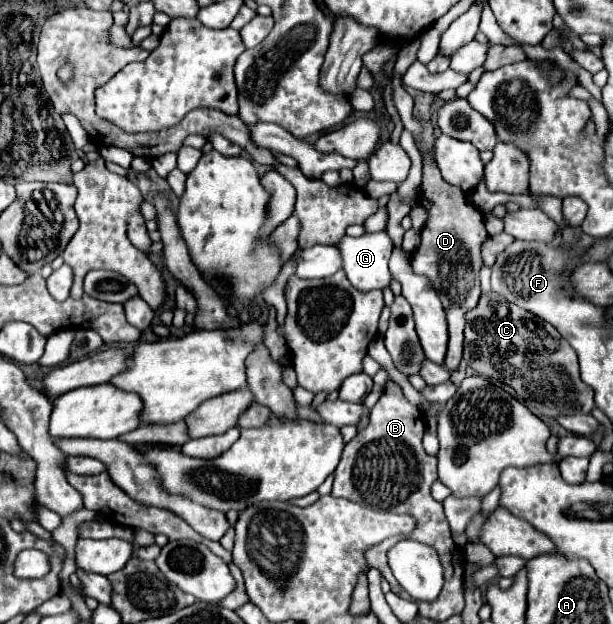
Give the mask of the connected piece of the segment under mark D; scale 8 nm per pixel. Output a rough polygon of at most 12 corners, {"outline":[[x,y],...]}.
{"outline":[[426,161],[428,209],[412,267],[448,317],[444,367],[462,359],[480,299],[482,213]]}

